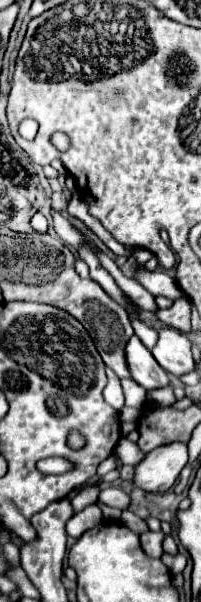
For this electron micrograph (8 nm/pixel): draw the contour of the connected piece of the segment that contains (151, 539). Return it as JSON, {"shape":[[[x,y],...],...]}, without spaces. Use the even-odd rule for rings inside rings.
{"shape":[[[147,530],[147,532],[141,534],[141,544],[143,544],[143,550],[147,552],[147,556],[161,558],[161,554],[163,554],[163,548],[161,548],[163,546],[163,538],[165,538],[163,532]]]}

